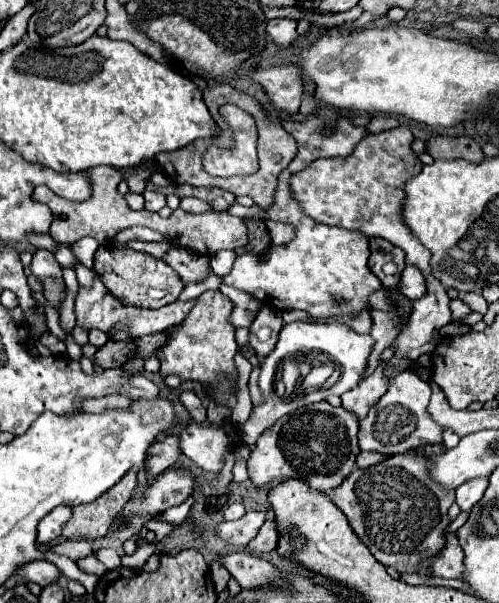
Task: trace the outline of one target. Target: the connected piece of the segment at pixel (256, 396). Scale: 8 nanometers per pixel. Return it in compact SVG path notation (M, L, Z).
M259 366L254 367L251 371L248 381L250 397L254 406L262 404L264 402L260 388L258 386L258 378L259 378L260 370L261 368L259 368Z

